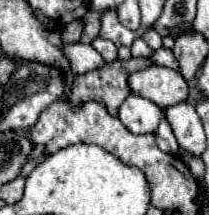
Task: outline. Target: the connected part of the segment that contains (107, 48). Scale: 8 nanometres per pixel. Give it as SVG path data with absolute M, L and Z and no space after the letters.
M96 38L96 40L92 42L92 46L102 54L102 58L104 58L106 62L114 62L116 56L118 56L118 48L116 48L116 44L112 44L110 40Z

